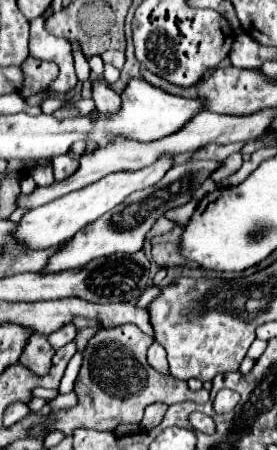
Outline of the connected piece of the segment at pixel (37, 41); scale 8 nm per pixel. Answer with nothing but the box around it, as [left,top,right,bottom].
[26,16,78,106]

